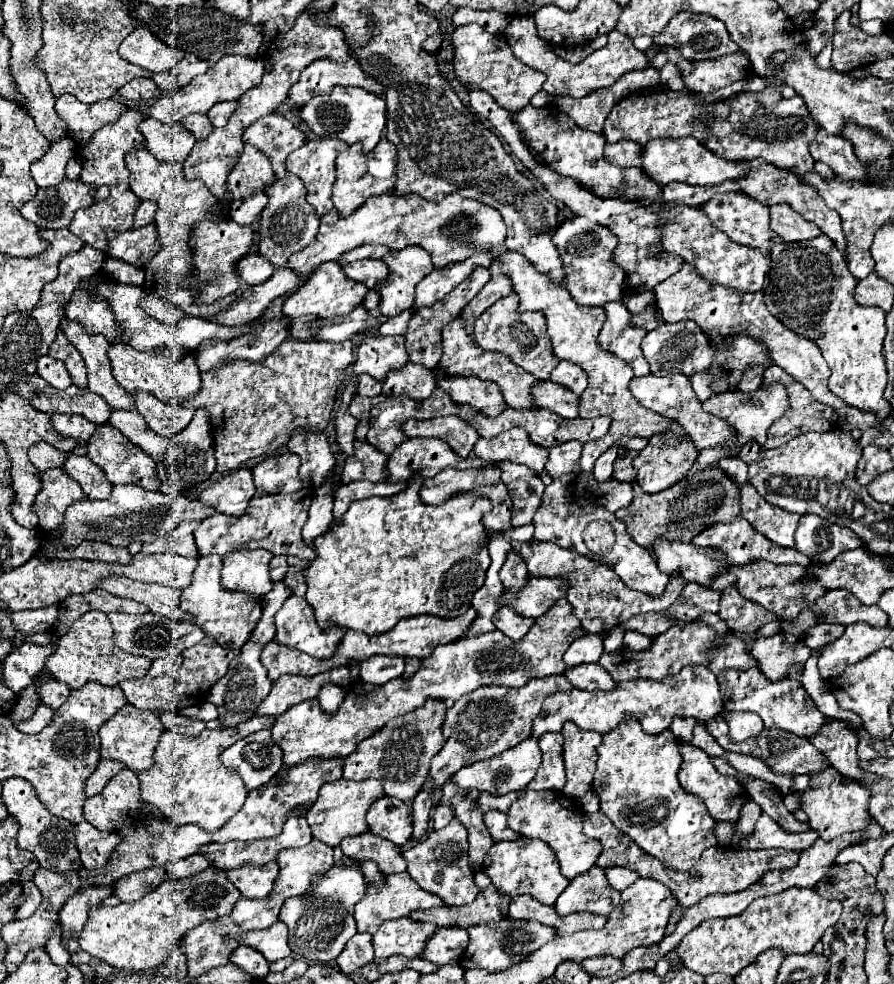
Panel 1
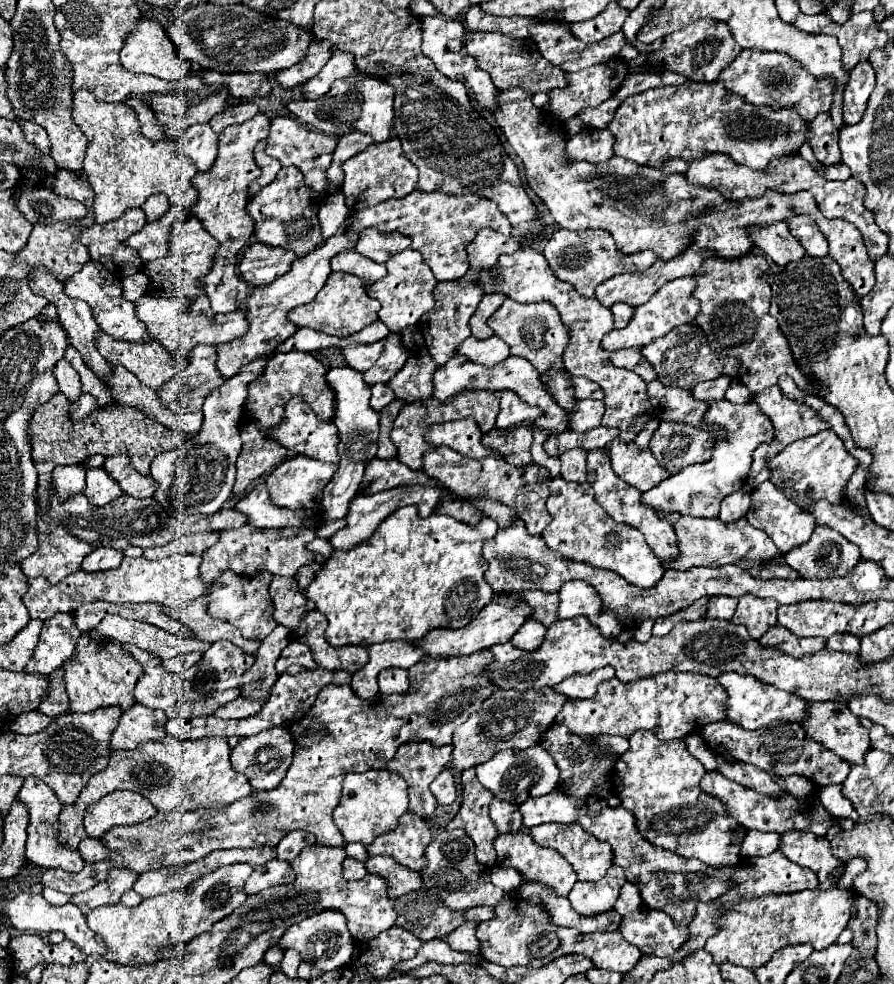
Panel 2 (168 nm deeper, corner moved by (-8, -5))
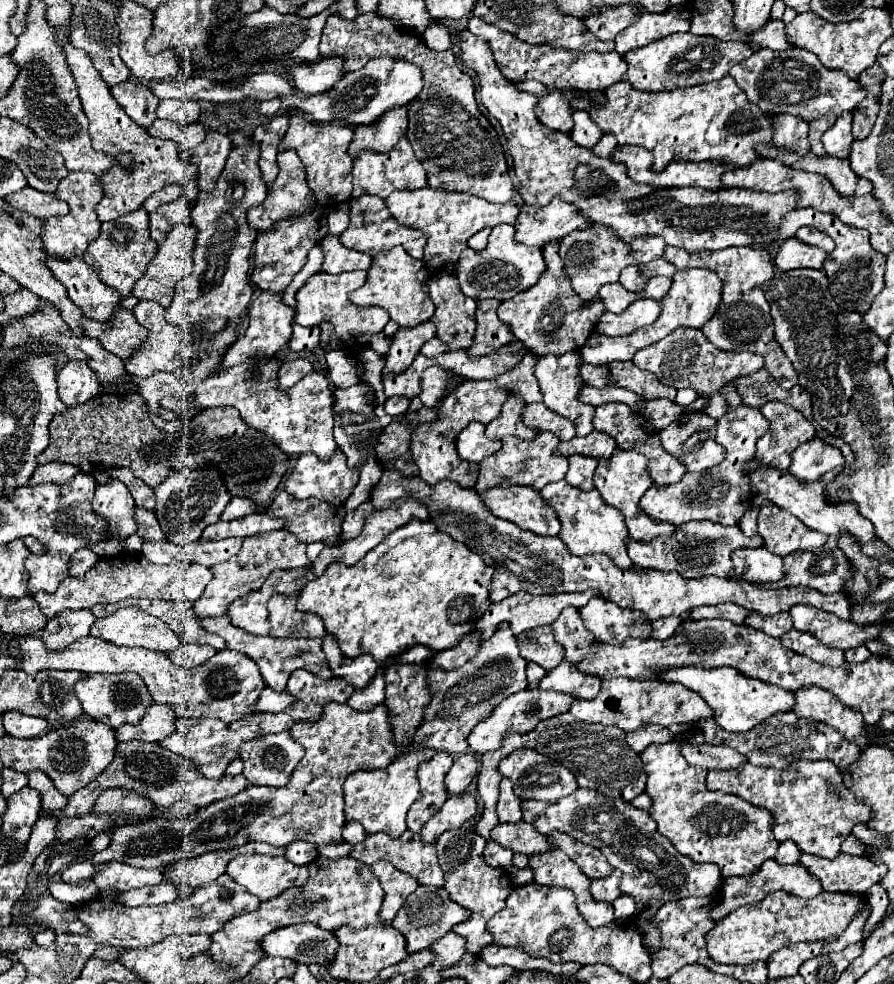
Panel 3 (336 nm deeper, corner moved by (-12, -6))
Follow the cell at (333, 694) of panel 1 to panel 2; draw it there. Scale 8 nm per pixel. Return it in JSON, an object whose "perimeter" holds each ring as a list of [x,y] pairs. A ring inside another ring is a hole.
{"perimeter":[[[488,649],[478,651],[474,655],[466,655],[466,657],[450,657],[450,659],[432,659],[432,657],[422,657],[422,661],[418,661],[418,665],[410,667],[410,691],[404,695],[376,695],[370,701],[362,701],[360,697],[354,695],[350,685],[326,685],[312,709],[308,711],[308,715],[298,723],[292,725],[290,731],[294,735],[302,733],[304,727],[308,727],[314,719],[322,721],[326,727],[326,735],[312,735],[310,741],[298,743],[294,749],[308,749],[302,751],[294,757],[292,765],[290,765],[290,773],[286,773],[286,781],[282,781],[282,785],[278,785],[278,789],[270,789],[270,791],[254,791],[250,797],[244,797],[224,809],[206,809],[206,811],[186,811],[186,809],[176,809],[170,813],[158,813],[156,817],[138,823],[138,825],[128,825],[128,827],[114,827],[110,829],[102,841],[114,851],[112,857],[108,861],[100,861],[100,863],[86,863],[84,869],[80,873],[68,873],[62,869],[46,869],[42,873],[42,885],[74,895],[74,893],[82,893],[90,887],[94,887],[100,881],[106,881],[106,875],[110,875],[112,867],[128,867],[134,869],[138,875],[146,873],[146,871],[154,871],[154,869],[162,869],[162,867],[170,867],[170,865],[186,865],[186,863],[194,863],[202,857],[206,857],[208,853],[216,851],[216,849],[248,849],[248,847],[262,847],[262,845],[270,845],[276,847],[278,841],[294,829],[304,829],[316,835],[316,843],[320,845],[330,845],[330,847],[342,847],[344,839],[338,833],[338,827],[332,821],[332,811],[338,805],[340,799],[340,789],[342,789],[342,781],[344,775],[350,771],[368,771],[368,769],[382,769],[396,753],[396,749],[404,743],[404,741],[430,741],[434,745],[448,745],[452,741],[452,733],[458,725],[462,725],[470,713],[478,711],[482,701],[486,697],[492,695],[494,685],[486,679],[486,665],[492,661],[492,653]]]}

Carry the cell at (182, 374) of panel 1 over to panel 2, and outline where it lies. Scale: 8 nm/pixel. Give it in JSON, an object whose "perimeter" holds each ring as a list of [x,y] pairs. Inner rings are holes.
{"perimeter":[[[102,331],[96,341],[96,347],[108,363],[126,367],[146,387],[154,391],[158,391],[170,377],[174,377],[188,365],[182,361],[174,361],[174,357],[170,357],[170,351],[158,345],[158,341],[134,345],[126,341],[116,341]]]}

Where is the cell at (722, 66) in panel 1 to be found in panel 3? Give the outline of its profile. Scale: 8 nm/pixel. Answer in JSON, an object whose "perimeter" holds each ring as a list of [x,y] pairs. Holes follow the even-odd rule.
{"perimeter":[[[760,48],[750,58],[736,64],[730,70],[730,76],[764,114],[794,114],[806,122],[818,120],[830,112],[840,116],[844,110],[854,110],[868,94],[858,80],[848,78],[846,72],[824,68],[814,54],[802,48],[790,48],[784,52]]]}

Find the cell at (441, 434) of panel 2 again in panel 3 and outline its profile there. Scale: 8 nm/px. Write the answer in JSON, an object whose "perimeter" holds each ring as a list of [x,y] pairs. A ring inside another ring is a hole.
{"perimeter":[[[472,422],[460,432],[460,436],[456,440],[456,448],[458,448],[458,454],[462,460],[480,462],[482,458],[500,450],[502,444],[500,444],[500,440],[490,440],[484,436],[484,424]]]}

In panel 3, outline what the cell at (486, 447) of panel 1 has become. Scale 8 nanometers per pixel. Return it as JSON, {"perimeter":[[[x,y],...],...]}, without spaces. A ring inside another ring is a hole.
{"perimeter":[[[508,394],[508,400],[502,406],[502,412],[496,420],[486,426],[486,436],[492,440],[500,440],[502,436],[518,436],[522,440],[530,440],[536,436],[536,430],[526,428],[522,422],[522,410],[526,402],[522,402],[520,394]]]}

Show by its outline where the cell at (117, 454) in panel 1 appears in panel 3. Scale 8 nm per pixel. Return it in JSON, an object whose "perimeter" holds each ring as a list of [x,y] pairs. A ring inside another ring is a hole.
{"perimeter":[[[112,468],[110,476],[116,478],[116,480],[122,480],[128,486],[128,490],[130,490],[130,494],[132,494],[138,508],[154,510],[154,506],[156,506],[154,490],[150,486],[146,486],[140,478],[136,478],[128,468]]]}

